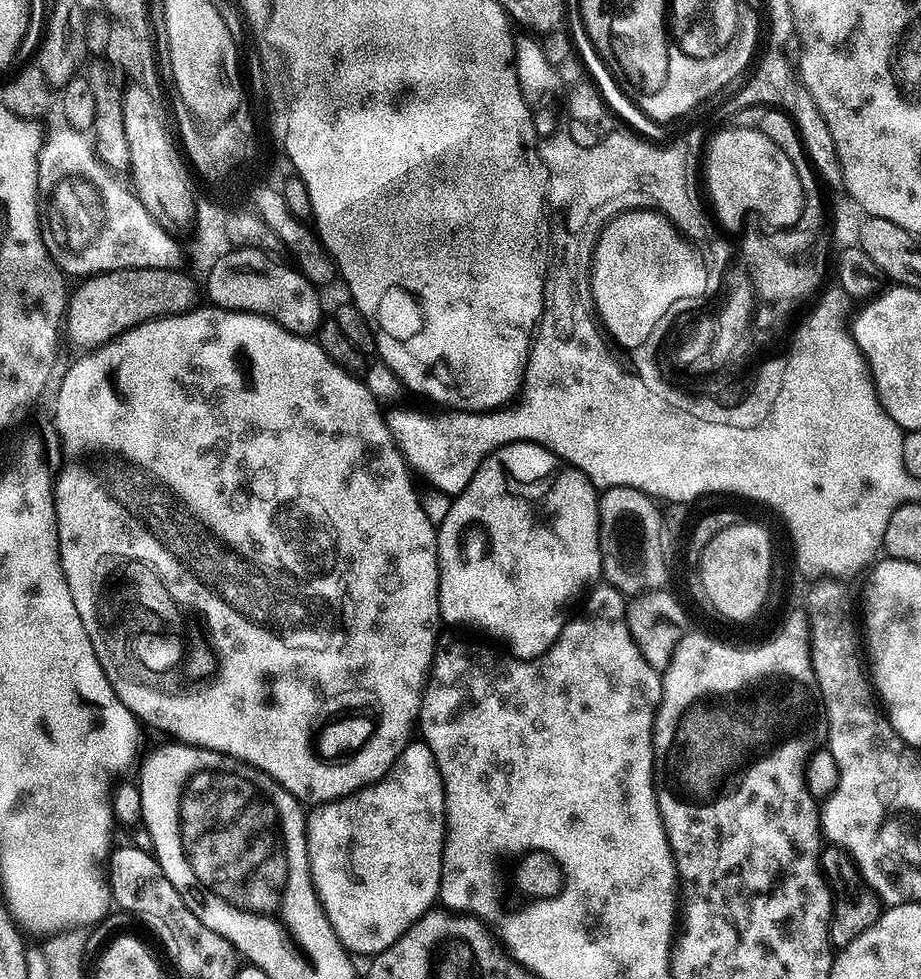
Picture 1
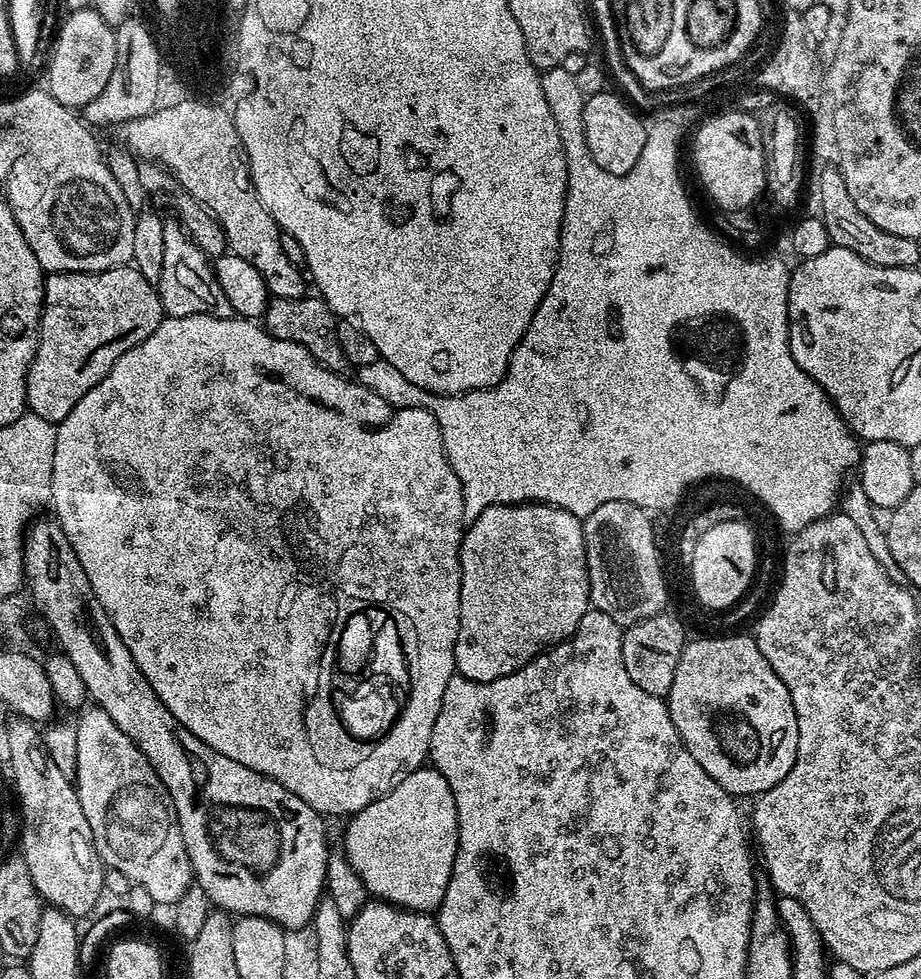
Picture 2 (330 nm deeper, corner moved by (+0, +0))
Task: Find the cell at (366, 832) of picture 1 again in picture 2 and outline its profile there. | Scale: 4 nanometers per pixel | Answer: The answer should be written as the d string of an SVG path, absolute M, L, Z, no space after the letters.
M431 766L414 770L390 794L370 802L362 810L352 813L344 824L342 847L350 866L362 880L369 897L407 908L409 912L435 913L446 894L450 874L454 870L454 858L458 850L458 810L454 806L454 794L450 794L450 782Z

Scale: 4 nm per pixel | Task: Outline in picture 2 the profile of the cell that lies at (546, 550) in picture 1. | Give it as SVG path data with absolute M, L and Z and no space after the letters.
M491 504L482 514L478 514L464 529L464 537L460 543L460 573L462 574L462 590L460 591L460 625L458 626L458 642L454 642L454 662L459 675L470 678L474 682L494 682L506 674L514 674L531 660L535 660L542 652L555 648L557 644L567 640L572 631L582 622L584 615L590 611L590 586L588 585L588 567L586 566L586 542L581 517L570 514L566 510L556 508L552 504Z

